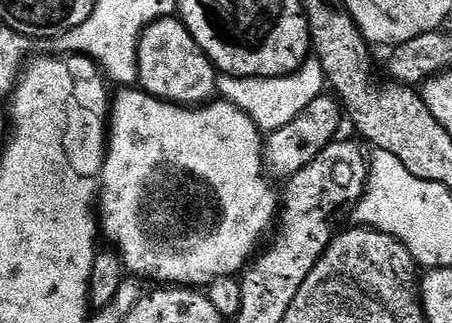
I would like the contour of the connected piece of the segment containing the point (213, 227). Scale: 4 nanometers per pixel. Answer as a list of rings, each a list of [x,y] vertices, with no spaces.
[[[144,89],[136,90],[121,91],[118,95],[116,92],[111,103],[111,114],[107,124],[107,154],[99,172],[99,227],[104,238],[106,235],[114,243],[110,244],[121,256],[126,272],[142,281],[154,279],[157,282],[154,284],[157,285],[205,289],[210,283],[220,279],[240,276],[258,254],[262,246],[261,238],[265,234],[266,236],[270,234],[279,215],[279,191],[269,184],[270,176],[267,174],[267,164],[263,154],[263,131],[261,135],[256,121],[243,108],[236,107],[233,103],[210,101],[204,105],[182,105],[168,103],[166,99],[156,99],[154,95],[148,95]]]

